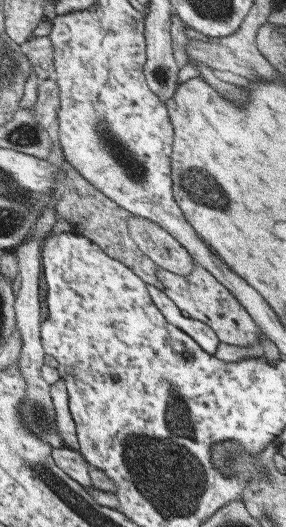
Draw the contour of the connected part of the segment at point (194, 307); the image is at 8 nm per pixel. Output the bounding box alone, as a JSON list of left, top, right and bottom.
[156,262,258,347]

